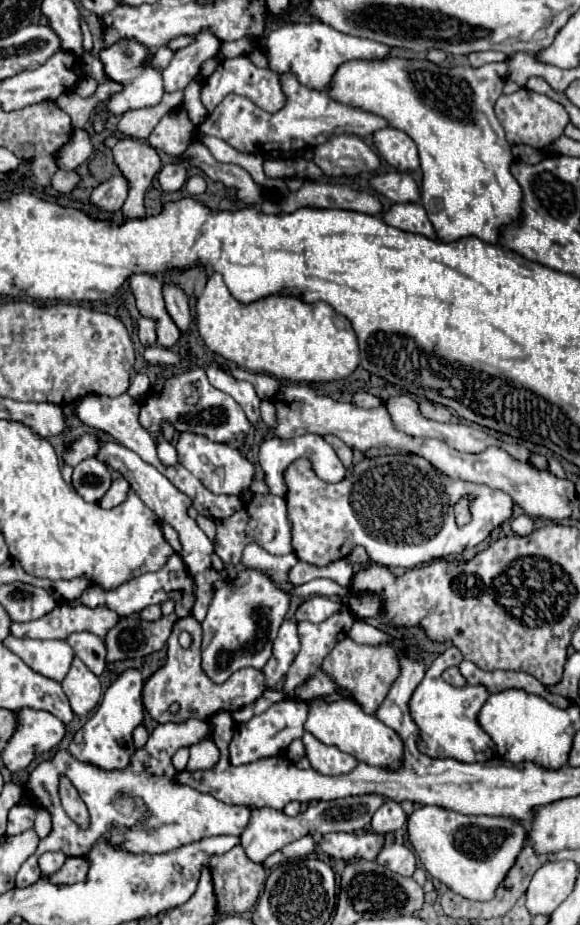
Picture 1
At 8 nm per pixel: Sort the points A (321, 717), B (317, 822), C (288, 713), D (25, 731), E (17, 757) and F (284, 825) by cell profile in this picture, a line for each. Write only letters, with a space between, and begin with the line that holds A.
A
B F
C
D E

